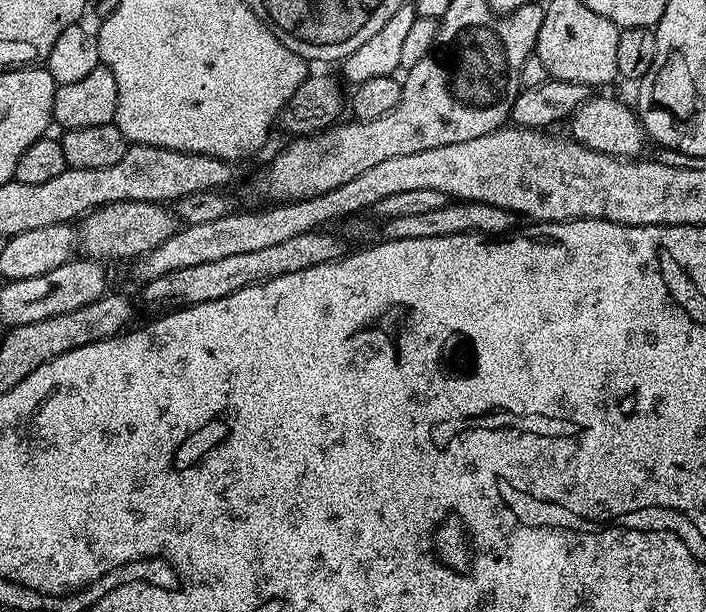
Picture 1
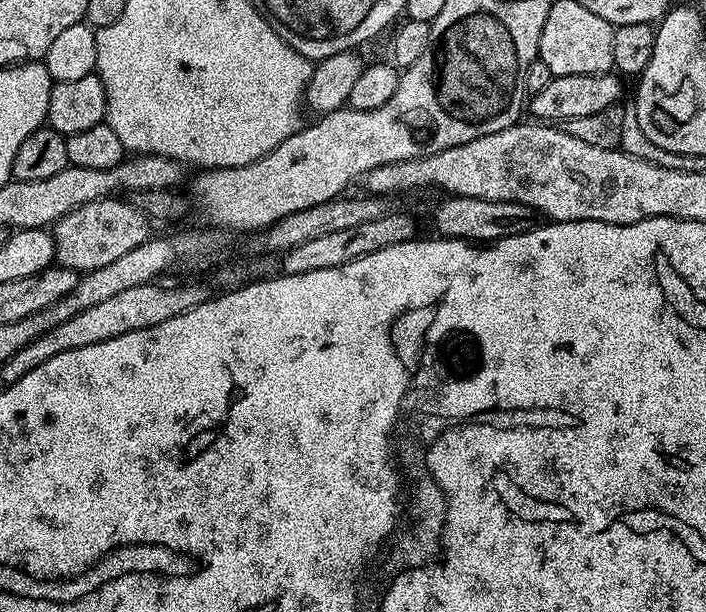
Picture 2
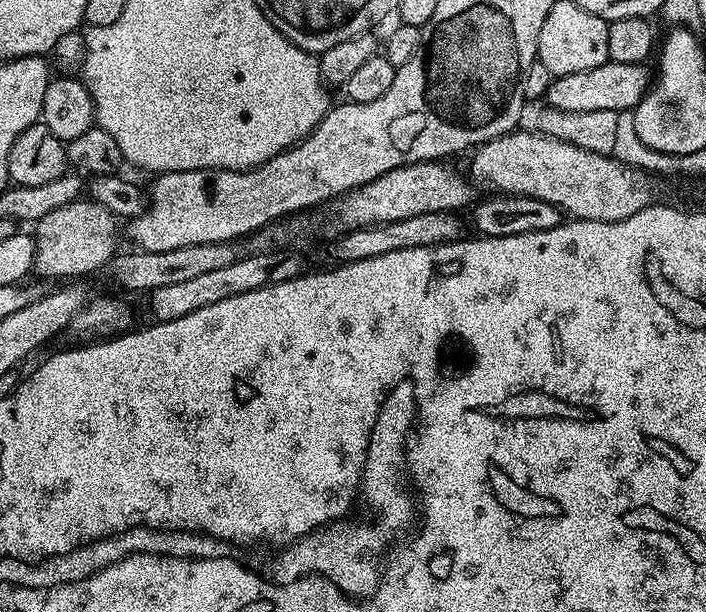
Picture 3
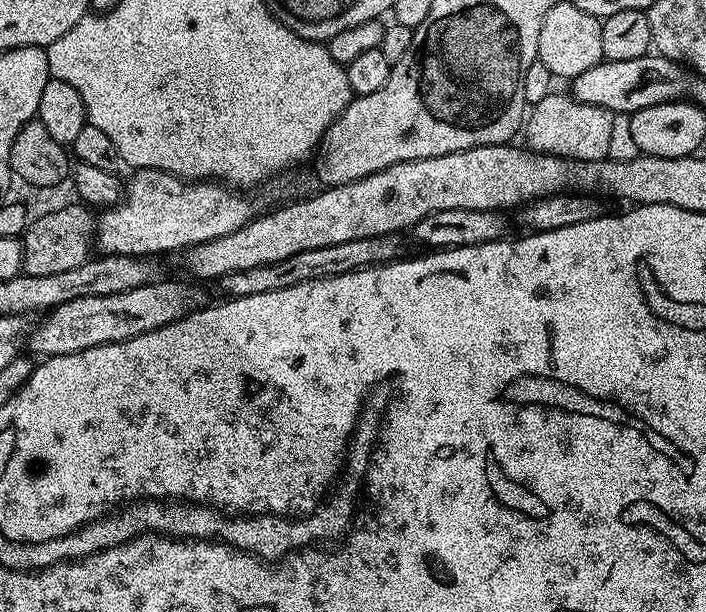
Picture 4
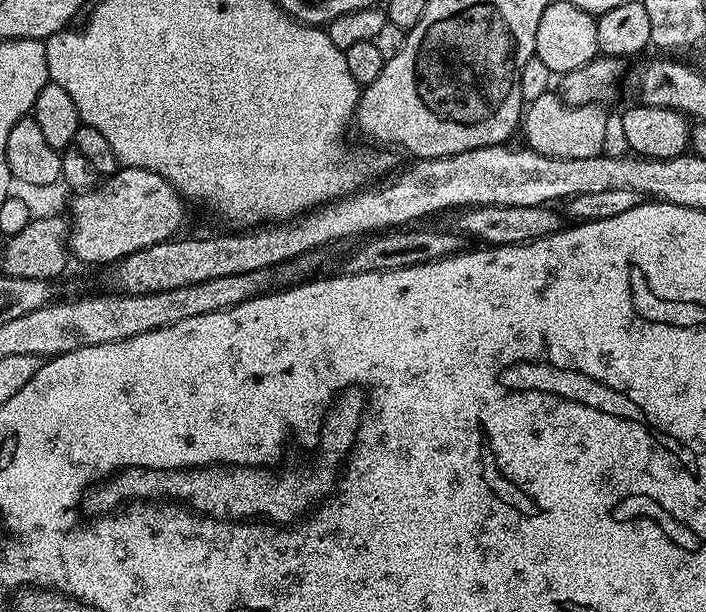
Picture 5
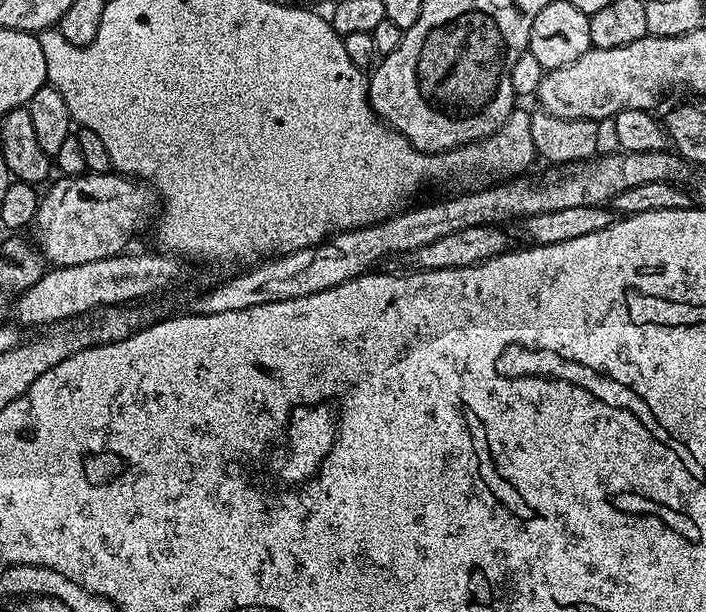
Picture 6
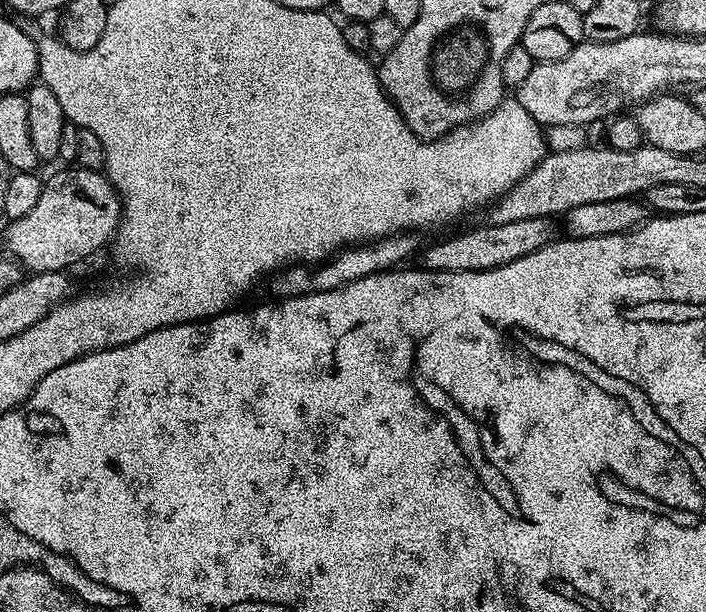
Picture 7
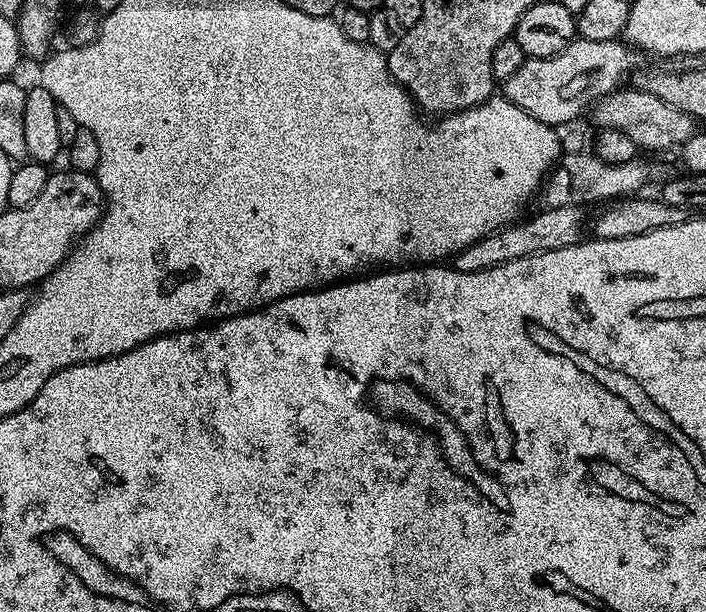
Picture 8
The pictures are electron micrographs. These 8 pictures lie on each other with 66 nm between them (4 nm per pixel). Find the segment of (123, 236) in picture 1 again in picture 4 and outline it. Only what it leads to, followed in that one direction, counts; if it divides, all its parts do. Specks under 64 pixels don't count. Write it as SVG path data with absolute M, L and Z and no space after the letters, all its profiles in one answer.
M83 203L68 204L65 208L56 208L53 212L44 212L29 223L22 237L24 249L23 275L41 276L58 274L61 270L74 270L82 262L90 259L94 252L94 233L97 217L93 209Z

